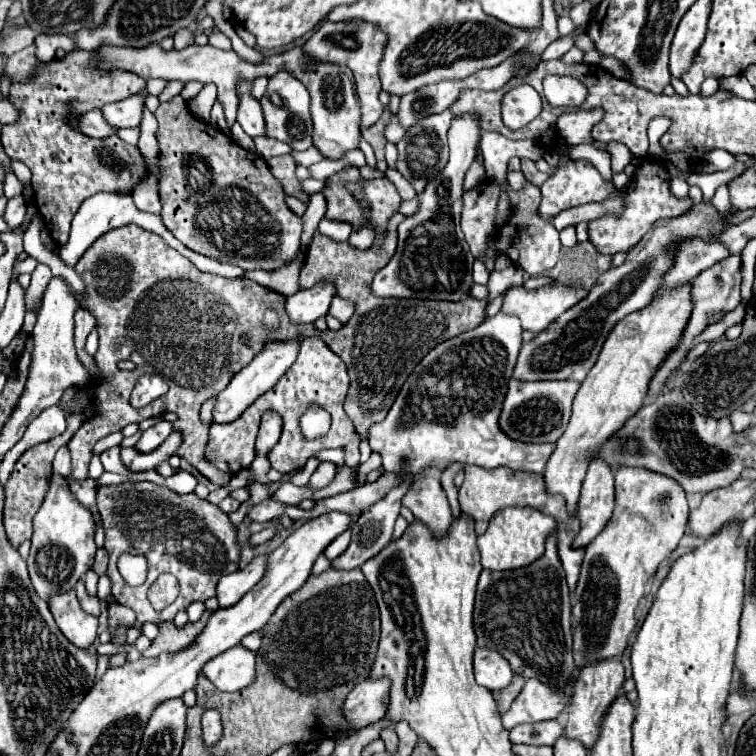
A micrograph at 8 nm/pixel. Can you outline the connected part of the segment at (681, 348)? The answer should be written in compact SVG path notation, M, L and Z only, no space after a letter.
M731 255L719 263L715 263L713 267L701 271L693 281L691 281L691 301L693 301L693 311L691 311L691 317L681 333L681 339L679 339L679 345L669 351L669 355L665 357L665 361L659 365L659 369L655 371L651 383L649 383L649 395L659 395L665 391L665 383L669 381L669 377L681 369L687 353L693 349L693 341L697 335L701 335L707 325L709 325L709 317L715 315L717 311L733 311L739 301L741 301L741 273L739 273L739 267L741 267L741 261L739 261L739 255Z

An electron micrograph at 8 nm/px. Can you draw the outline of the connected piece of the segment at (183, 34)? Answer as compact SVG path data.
M179 29L175 33L175 49L185 49L193 45L193 41L195 41L195 33L191 29Z

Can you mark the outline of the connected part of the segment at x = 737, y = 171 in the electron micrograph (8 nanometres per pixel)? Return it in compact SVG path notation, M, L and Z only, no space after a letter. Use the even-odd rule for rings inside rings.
M739 163L737 167L726 171L717 171L715 173L685 173L685 179L688 184L697 185L697 187L703 191L703 201L709 202L713 199L720 185L727 184L733 180L733 177L741 175L745 169L747 169L747 167L745 167L743 163Z

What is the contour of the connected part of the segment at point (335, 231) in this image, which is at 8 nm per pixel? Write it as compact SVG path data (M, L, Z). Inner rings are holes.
M329 221L329 229L331 229L331 239L335 241L347 241L347 237L351 235L351 227L347 227L343 221Z

